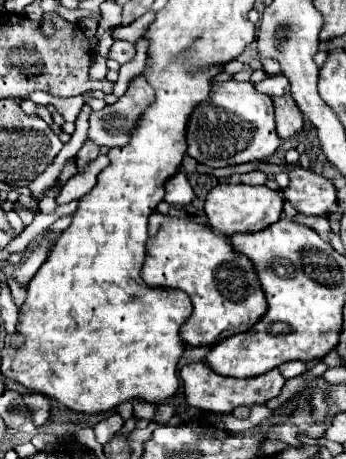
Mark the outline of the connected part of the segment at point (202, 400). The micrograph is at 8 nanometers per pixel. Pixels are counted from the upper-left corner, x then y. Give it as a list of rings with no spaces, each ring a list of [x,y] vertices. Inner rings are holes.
[[[186,364],[180,370],[180,378],[184,382],[184,398],[186,404],[204,412],[232,412],[236,406],[252,406],[252,404],[264,404],[270,398],[276,398],[284,386],[284,378],[278,372],[278,368],[252,376],[252,378],[232,378],[216,374],[208,364]]]

